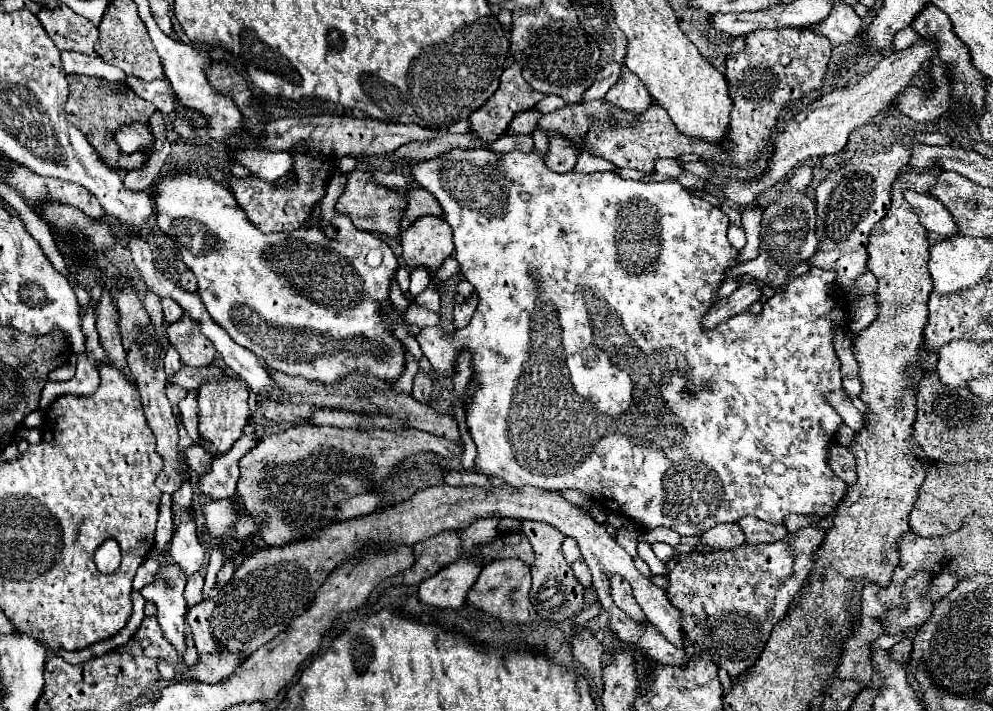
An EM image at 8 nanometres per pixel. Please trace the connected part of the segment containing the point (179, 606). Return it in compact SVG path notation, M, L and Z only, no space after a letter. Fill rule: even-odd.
M163 563L157 571L157 579L141 589L141 595L155 603L157 621L171 641L171 645L183 653L185 651L185 613L187 601L183 597L183 589L187 583L187 575L177 567L177 563Z

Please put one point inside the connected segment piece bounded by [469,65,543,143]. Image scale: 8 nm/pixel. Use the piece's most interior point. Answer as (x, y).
(489, 122)

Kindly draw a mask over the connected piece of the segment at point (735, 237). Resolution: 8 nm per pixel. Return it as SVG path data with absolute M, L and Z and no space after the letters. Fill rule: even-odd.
M733 224L729 225L727 236L730 240L730 243L738 251L740 251L746 244L746 236L743 229Z

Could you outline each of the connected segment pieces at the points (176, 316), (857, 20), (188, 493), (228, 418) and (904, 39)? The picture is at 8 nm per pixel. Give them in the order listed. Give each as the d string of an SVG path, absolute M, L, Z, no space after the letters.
M161 299L161 305L163 305L163 313L165 313L167 323L175 323L181 319L183 311L181 311L181 307L177 307L177 303L173 303L173 299Z
M833 3L829 17L823 23L811 25L811 31L825 35L833 45L863 45L861 17L847 3Z
M191 479L181 485L181 491L173 493L173 513L175 513L175 523L179 523L181 509L189 509L193 505L193 489L191 489Z
M227 377L225 383L205 383L201 389L199 389L199 435L203 441L203 447L205 451L211 455L211 457L217 457L217 455L223 455L227 453L233 443L243 435L243 427L249 423L249 389L247 385L243 385L239 379L233 379L233 377Z
M907 27L905 31L899 31L899 33L895 35L895 39L893 39L893 47L899 51L899 49L907 49L907 47L911 47L911 45L917 43L917 41L921 41L921 35L919 35L917 31L913 31L913 27Z

